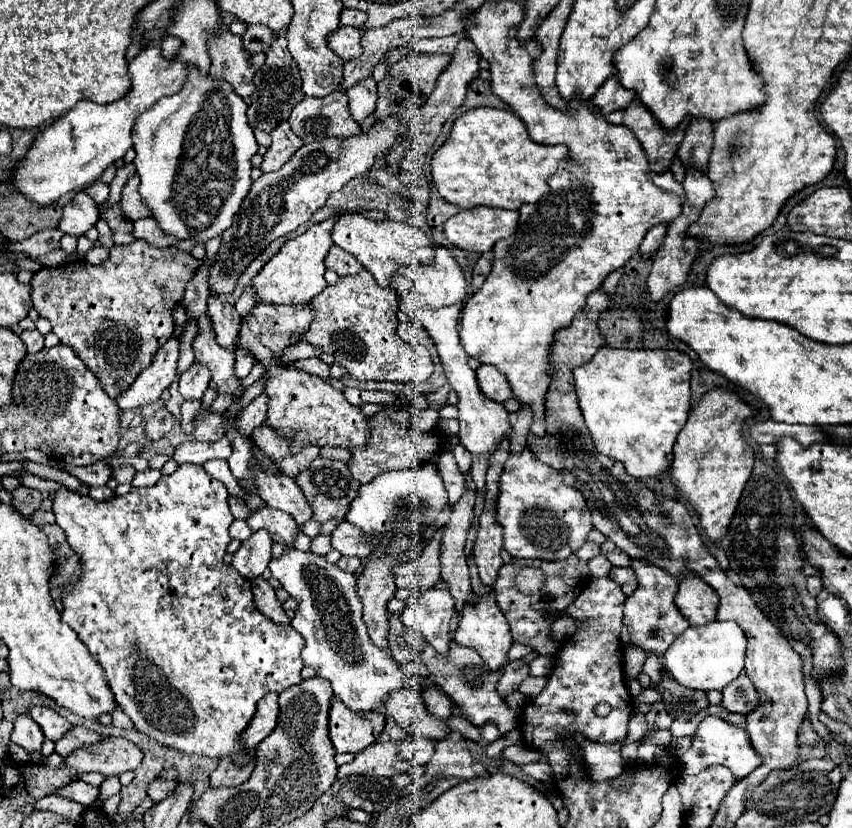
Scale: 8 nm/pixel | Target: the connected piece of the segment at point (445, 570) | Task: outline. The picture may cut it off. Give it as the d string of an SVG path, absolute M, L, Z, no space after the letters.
M467 489L465 495L453 505L453 513L443 531L443 543L441 543L441 579L449 585L449 591L457 601L457 611L461 611L465 601L471 601L475 597L471 591L463 551L473 519L473 507L475 507L475 493Z

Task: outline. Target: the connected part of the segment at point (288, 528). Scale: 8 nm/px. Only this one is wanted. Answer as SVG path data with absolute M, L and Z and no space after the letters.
M263 505L261 509L253 511L247 517L247 525L257 531L257 529L267 529L271 539L277 543L285 543L285 547L293 547L293 539L297 533L297 523L289 513L283 513L279 509Z

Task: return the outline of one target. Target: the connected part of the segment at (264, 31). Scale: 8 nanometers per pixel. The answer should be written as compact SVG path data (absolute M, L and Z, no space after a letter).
M249 25L241 39L247 53L267 53L275 41L275 33L267 25Z

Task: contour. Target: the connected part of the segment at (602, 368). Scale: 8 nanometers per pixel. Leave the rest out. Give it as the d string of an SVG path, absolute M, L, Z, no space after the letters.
M603 345L589 363L573 369L575 389L579 397L579 407L583 411L587 429L591 433L593 445L603 455L619 459L627 473L643 479L653 477L669 469L673 461L673 445L683 429L689 409L691 409L691 359L689 355L675 349L615 349Z

